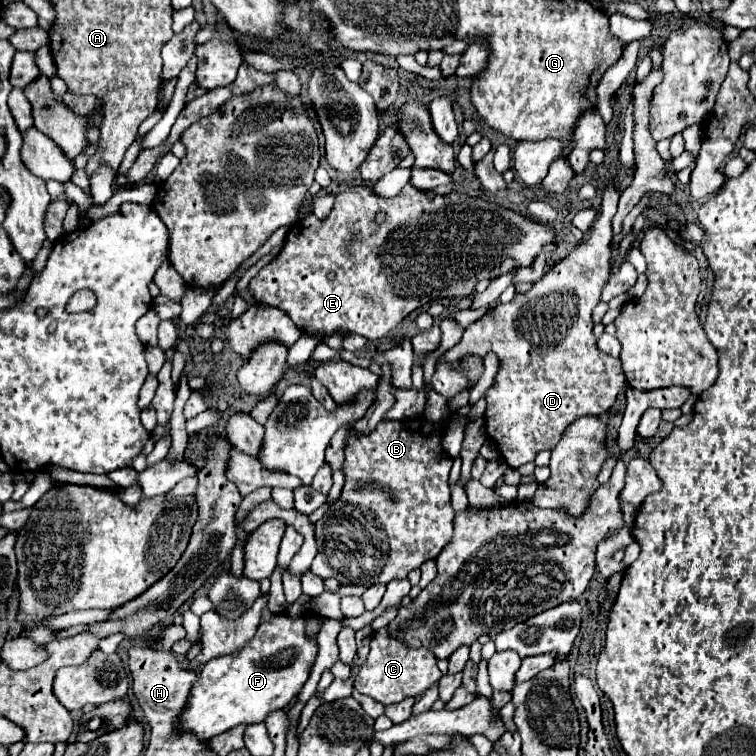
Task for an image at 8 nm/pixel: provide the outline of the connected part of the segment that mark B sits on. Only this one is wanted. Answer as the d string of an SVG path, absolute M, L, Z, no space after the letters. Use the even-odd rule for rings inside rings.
M422 416L418 418L412 418L412 420L390 420L390 422L380 422L376 426L376 430L370 434L370 436L362 436L362 438L356 438L356 436L348 436L346 438L346 448L344 448L344 454L346 454L346 462L344 462L344 468L342 472L346 474L346 484L344 484L344 490L342 490L342 496L338 502L334 502L330 506L330 510L316 522L316 546L318 546L318 554L310 566L310 572L320 576L322 580L326 578L336 578L340 584L348 586L348 584L360 584L364 588L370 588L374 584L388 584L390 580L396 580L396 578L406 578L410 570L416 570L420 568L426 560L432 560L440 554L440 550L450 542L450 536L452 536L452 518L454 518L454 508L450 504L450 486L448 486L448 474L450 474L450 468L452 468L452 458L444 452L442 448L442 426L438 424L430 424L428 420L424 420Z

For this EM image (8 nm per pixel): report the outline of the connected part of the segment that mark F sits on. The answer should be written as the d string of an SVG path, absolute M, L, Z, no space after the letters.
M276 614L272 622L258 626L258 632L242 652L210 660L190 692L186 712L178 716L178 732L202 736L202 742L206 742L238 724L264 722L270 712L288 706L306 684L318 654L316 640L308 640L304 628L304 616L292 620L286 614Z

